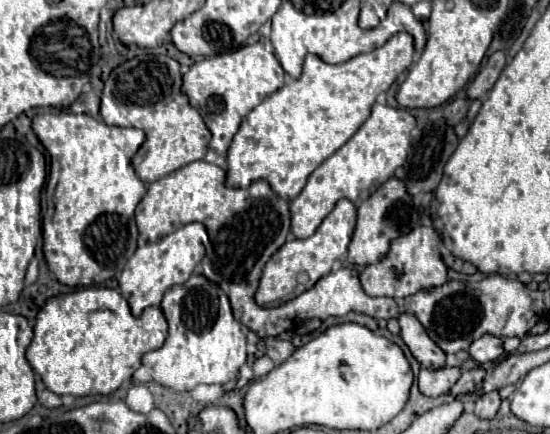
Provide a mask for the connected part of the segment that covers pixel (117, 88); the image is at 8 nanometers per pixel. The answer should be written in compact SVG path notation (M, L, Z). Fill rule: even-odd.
M140 55L118 65L102 95L100 113L108 125L130 125L146 133L146 141L132 157L132 167L144 183L154 183L168 173L198 161L206 155L210 143L210 131L200 113L188 103L188 97L180 91L182 73L178 61L168 55Z

